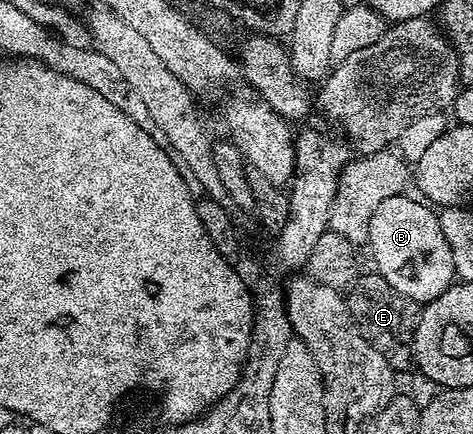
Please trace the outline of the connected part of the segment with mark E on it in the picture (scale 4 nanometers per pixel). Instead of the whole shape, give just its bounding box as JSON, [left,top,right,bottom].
[347,273,418,372]

